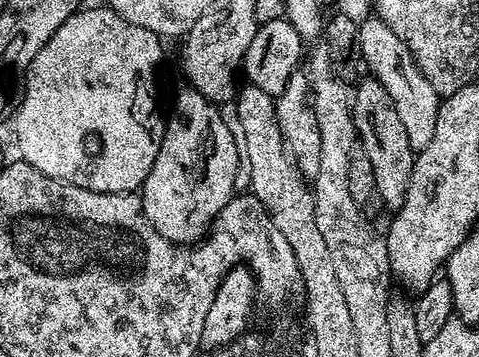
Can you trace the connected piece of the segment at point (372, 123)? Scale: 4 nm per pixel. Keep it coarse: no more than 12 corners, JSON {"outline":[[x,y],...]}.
{"outline":[[376,78],[352,118],[384,209],[405,204],[416,154]]}

